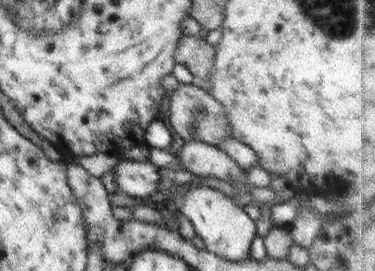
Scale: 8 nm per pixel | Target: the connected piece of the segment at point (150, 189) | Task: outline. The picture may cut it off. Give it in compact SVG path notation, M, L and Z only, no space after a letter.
M124 160L114 167L117 190L130 197L149 197L159 189L162 177L156 164L148 161Z

